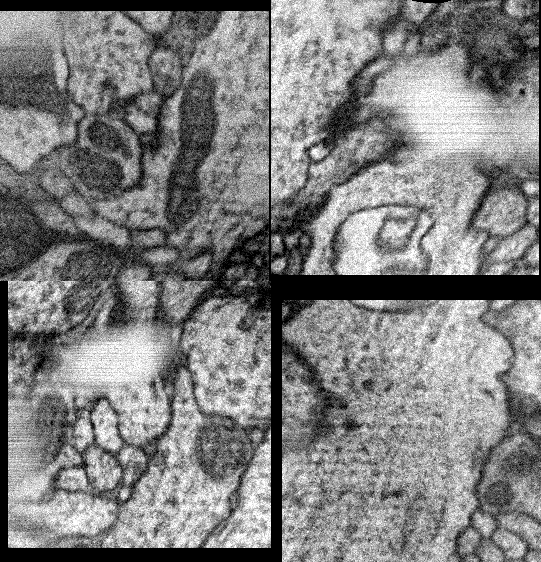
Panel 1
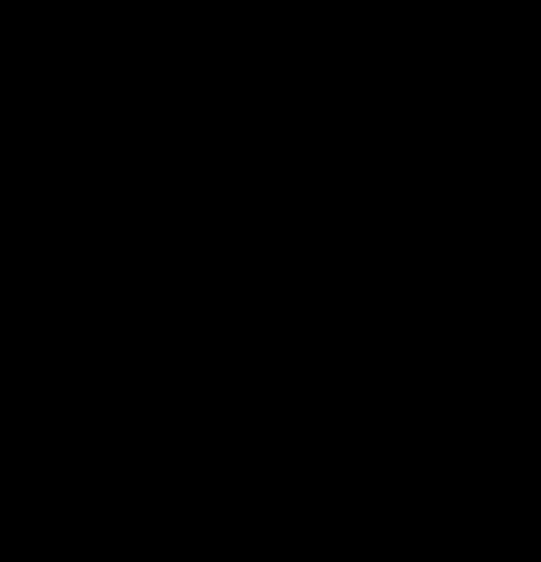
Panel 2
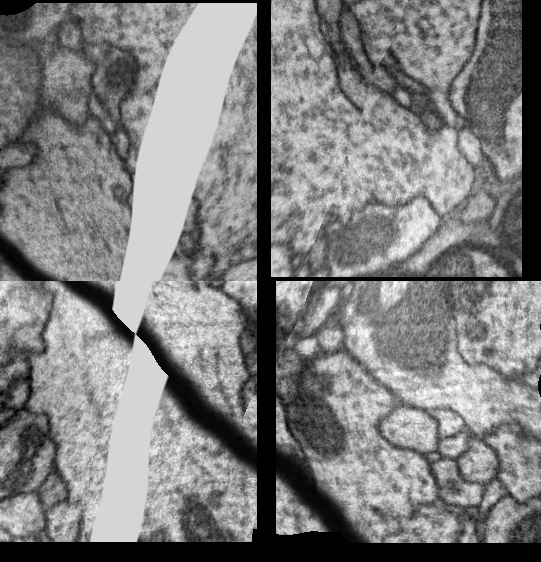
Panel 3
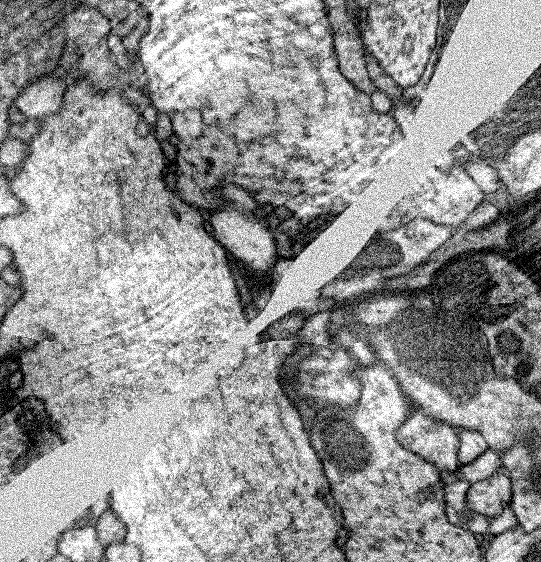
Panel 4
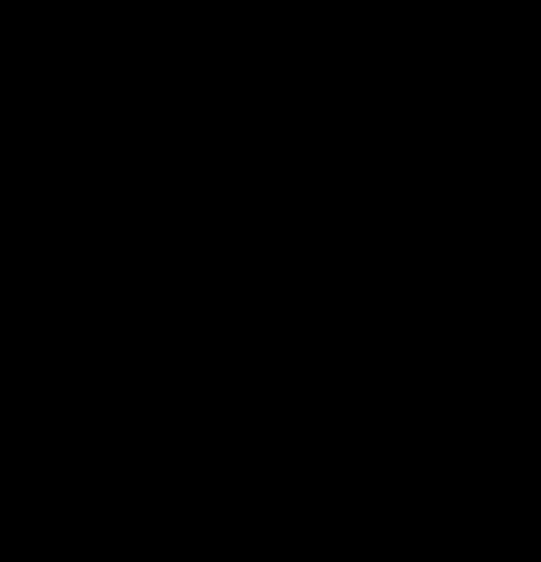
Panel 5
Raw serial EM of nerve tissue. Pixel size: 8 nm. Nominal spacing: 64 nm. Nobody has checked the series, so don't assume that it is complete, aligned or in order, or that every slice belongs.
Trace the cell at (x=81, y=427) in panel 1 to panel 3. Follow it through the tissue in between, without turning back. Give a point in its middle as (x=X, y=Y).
(x=453, y=448)

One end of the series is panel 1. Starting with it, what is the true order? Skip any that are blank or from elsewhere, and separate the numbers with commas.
1, 4, 3

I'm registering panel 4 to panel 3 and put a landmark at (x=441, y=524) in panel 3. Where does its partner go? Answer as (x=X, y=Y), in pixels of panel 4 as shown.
(x=449, y=546)

